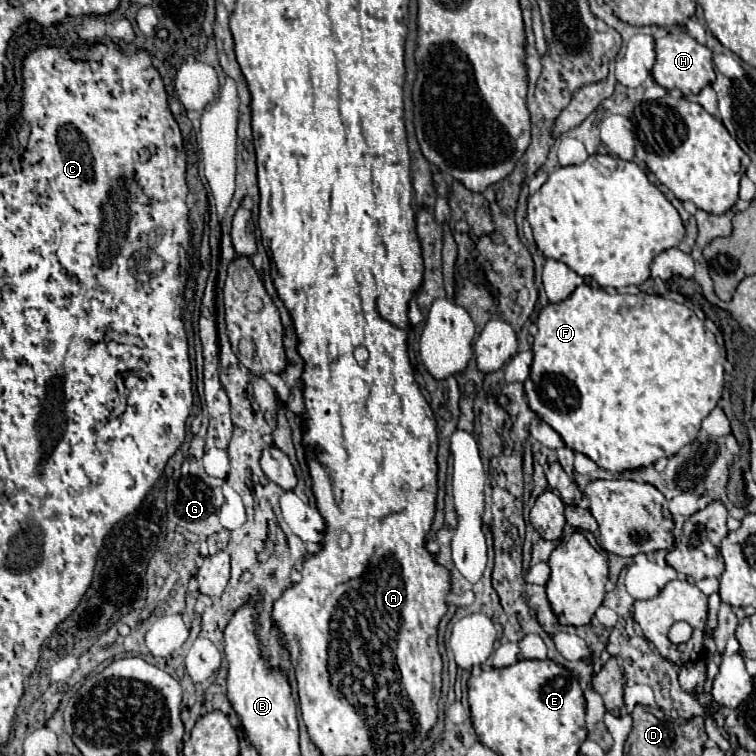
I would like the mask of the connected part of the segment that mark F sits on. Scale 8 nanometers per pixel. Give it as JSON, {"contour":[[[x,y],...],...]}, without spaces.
{"contour":[[[583,283],[563,303],[547,305],[539,313],[537,327],[539,327],[539,331],[537,331],[537,335],[533,339],[533,347],[531,347],[533,349],[531,373],[529,373],[529,377],[523,385],[525,393],[527,393],[529,407],[547,425],[551,425],[555,431],[559,431],[559,435],[563,437],[563,441],[569,449],[587,455],[589,459],[593,459],[599,467],[603,467],[607,471],[621,473],[621,471],[627,471],[627,469],[641,469],[641,467],[653,465],[661,457],[671,457],[671,455],[679,453],[679,449],[683,449],[685,445],[695,441],[695,437],[701,429],[703,417],[709,411],[713,411],[717,401],[721,399],[726,358],[721,354],[721,347],[717,345],[715,335],[705,327],[705,323],[689,307],[679,305],[677,301],[665,299],[661,295],[647,295],[647,293],[637,293],[637,295],[607,293],[605,289],[595,289],[587,283]]]}

